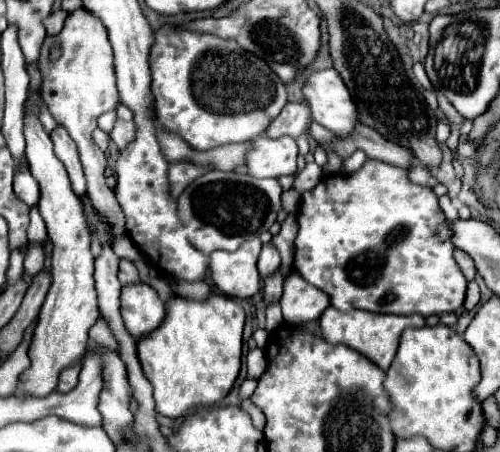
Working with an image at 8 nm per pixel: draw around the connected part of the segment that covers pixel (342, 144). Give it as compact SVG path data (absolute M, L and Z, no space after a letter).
M359 123L355 127L351 137L347 137L347 139L337 139L335 137L335 141L327 149L333 149L343 159L349 157L353 151L361 149L361 151L367 153L367 157L391 163L395 167L411 169L415 165L415 155L413 155L411 149L407 149L407 147L403 147L399 143L387 141L381 133L377 133L375 129L371 129L371 127L363 125L363 123Z

